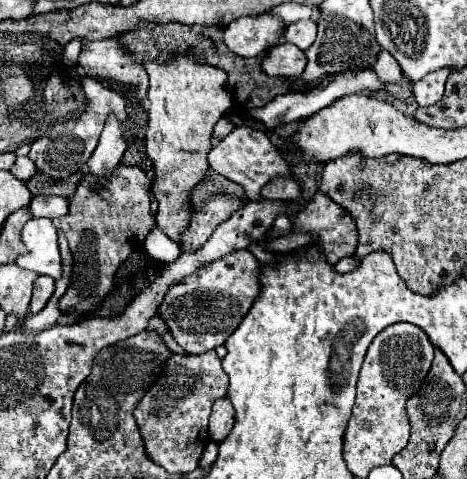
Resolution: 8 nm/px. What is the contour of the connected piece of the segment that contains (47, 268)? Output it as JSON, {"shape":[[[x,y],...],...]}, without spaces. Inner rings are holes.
{"shape":[[[33,218],[23,226],[21,238],[25,244],[25,254],[17,258],[17,264],[27,270],[35,270],[43,276],[55,280],[61,278],[61,252],[57,244],[57,228],[49,218]]]}

